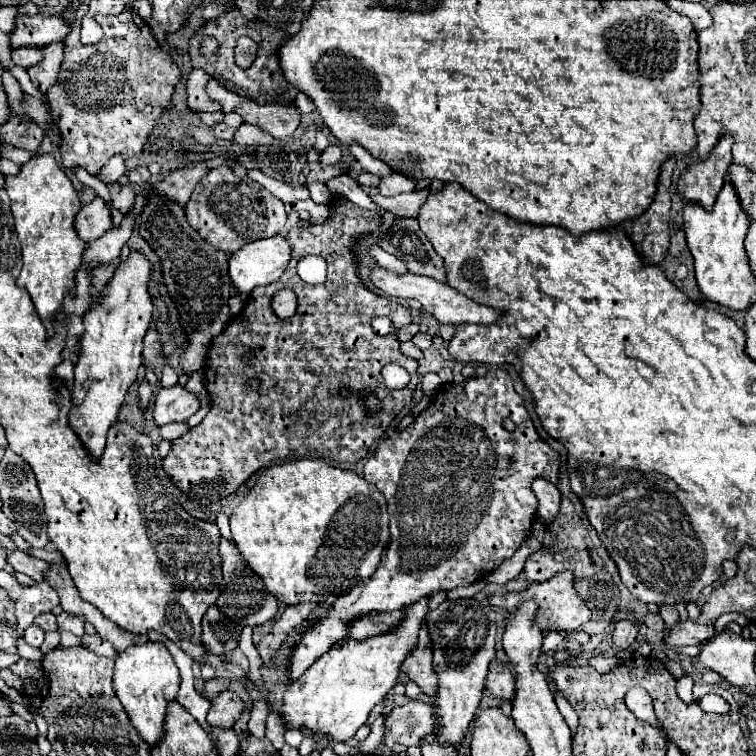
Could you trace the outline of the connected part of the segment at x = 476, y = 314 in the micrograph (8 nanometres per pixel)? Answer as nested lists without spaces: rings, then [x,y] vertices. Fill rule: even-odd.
[[[375,265],[371,269],[371,283],[377,289],[385,291],[389,297],[417,299],[423,305],[423,309],[441,323],[453,323],[453,325],[459,325],[459,323],[483,323],[483,325],[489,325],[489,323],[495,323],[501,317],[499,311],[469,301],[463,293],[459,293],[457,289],[451,289],[447,283],[439,283],[439,281],[423,277],[423,275],[413,275],[413,273],[399,275],[399,273],[393,273],[393,271],[387,271],[387,269]]]

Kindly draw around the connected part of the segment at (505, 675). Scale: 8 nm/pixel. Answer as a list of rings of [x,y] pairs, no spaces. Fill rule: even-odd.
[[[491,661],[489,663],[489,673],[485,679],[485,689],[493,695],[493,697],[501,697],[511,701],[513,699],[513,673],[509,669],[509,665],[501,663],[501,661]]]

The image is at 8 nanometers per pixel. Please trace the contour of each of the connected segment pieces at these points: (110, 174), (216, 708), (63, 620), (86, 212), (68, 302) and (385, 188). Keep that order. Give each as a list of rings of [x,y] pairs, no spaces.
[[[113,155],[113,157],[105,163],[105,167],[103,167],[103,171],[101,171],[101,181],[103,181],[103,183],[113,183],[113,181],[117,181],[123,173],[125,173],[125,159],[123,159],[121,155]]]
[[[223,691],[221,695],[217,695],[211,701],[211,707],[207,713],[207,723],[211,727],[229,729],[241,717],[241,713],[243,713],[243,701],[239,699],[239,695],[233,691]]]
[[[63,611],[61,615],[57,615],[57,625],[61,631],[71,631],[77,637],[83,637],[83,633],[85,633],[85,629],[83,629],[85,619],[81,615],[73,615],[73,613]]]
[[[95,197],[89,205],[81,207],[81,211],[75,217],[75,231],[85,243],[103,237],[109,229],[111,229],[111,213],[105,207],[105,201],[99,197]]]
[[[81,265],[75,277],[77,277],[77,293],[66,295],[63,310],[68,317],[73,315],[83,317],[89,305],[89,273],[85,273],[85,267]]]
[[[391,173],[387,177],[381,177],[377,185],[381,195],[397,195],[397,193],[409,193],[415,189],[415,181],[401,175],[401,173]]]

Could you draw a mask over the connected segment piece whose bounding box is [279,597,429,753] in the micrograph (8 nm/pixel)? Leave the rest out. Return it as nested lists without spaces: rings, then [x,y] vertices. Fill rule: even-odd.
[[[427,597],[409,607],[409,617],[403,621],[397,633],[387,633],[381,637],[369,637],[365,641],[345,641],[345,645],[335,645],[333,651],[325,653],[321,661],[315,661],[301,679],[297,679],[283,697],[281,721],[287,729],[309,729],[321,737],[315,739],[313,751],[323,751],[329,747],[327,739],[347,741],[355,731],[367,721],[371,709],[381,703],[387,691],[395,685],[399,677],[399,667],[409,655],[409,649],[417,643],[417,633],[423,617],[427,615]]]

